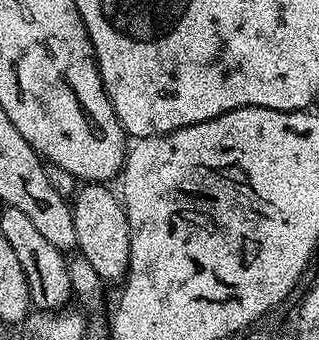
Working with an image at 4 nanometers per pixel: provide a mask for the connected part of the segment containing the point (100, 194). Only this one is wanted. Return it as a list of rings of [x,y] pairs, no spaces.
[[[86,182],[79,187],[72,197],[72,207],[74,209],[74,221],[76,222],[76,242],[77,251],[96,269],[96,274],[104,282],[110,280],[125,281],[126,272],[130,269],[130,227],[126,210],[122,206],[122,201],[117,195],[109,192],[107,185],[102,182]]]

